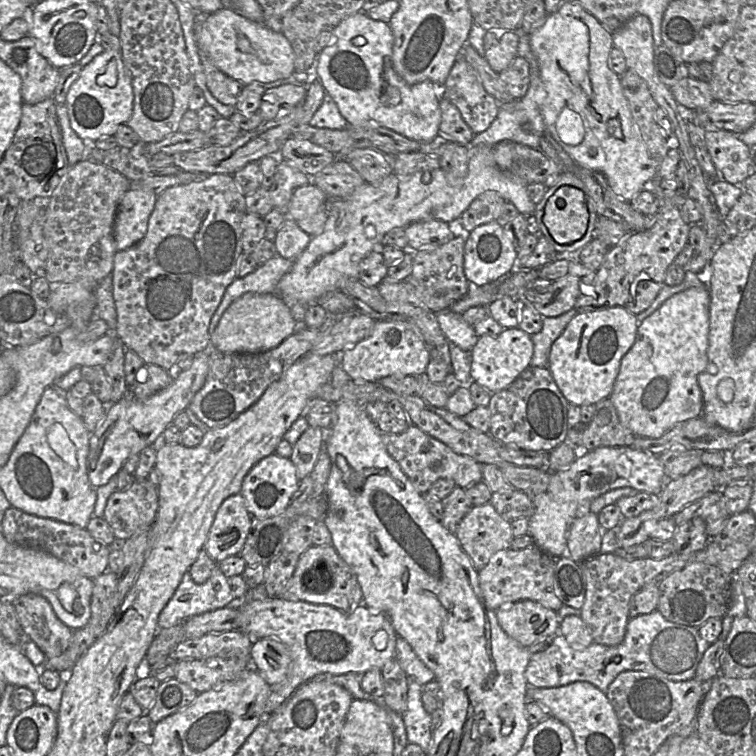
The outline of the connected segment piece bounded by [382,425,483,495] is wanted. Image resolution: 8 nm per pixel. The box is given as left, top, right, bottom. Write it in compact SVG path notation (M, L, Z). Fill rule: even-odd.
M414 425L399 435L382 433L382 441L390 456L399 464L416 490L424 495L439 479L452 480L456 486L468 488L482 481L481 465L472 458L454 452Z

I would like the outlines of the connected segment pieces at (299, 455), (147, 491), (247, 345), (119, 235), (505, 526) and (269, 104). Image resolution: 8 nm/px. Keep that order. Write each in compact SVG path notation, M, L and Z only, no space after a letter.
M308 427L293 445L290 460L296 467L299 481L310 475L325 443L326 431L318 427Z
M134 479L126 490L115 491L107 500L103 518L117 540L149 531L159 508L158 487L146 479Z
M246 293L235 300L223 313L210 335L211 346L223 354L257 354L269 351L292 335L295 320L291 307L279 295L273 293Z
M128 190L117 210L113 235L117 251L125 250L145 237L157 195L151 190Z
M490 502L473 506L459 523L455 536L477 571L494 554L509 549L514 539L511 522L502 518Z
M282 84L276 87L267 87L262 96L259 113L265 121L290 113L305 98L306 85Z

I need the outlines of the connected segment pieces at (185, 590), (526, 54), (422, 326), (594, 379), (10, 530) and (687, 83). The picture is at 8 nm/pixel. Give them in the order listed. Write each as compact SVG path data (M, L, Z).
M219 565L214 568L209 579L203 584L195 583L187 571L183 575L173 596L161 611L158 618L158 629L172 627L188 617L208 611L214 611L227 606L239 607L243 604L242 598L248 590L249 587L242 575L227 577L223 574Z
M520 32L518 56L525 58L530 67L530 84L525 96L510 103L500 105L498 115L491 125L483 132L474 135L469 148L480 146L494 146L502 141L513 141L531 148L539 148L539 140L545 137L546 126L541 113L542 85L538 61L532 52L529 35Z
M341 278L338 281L338 291L349 296L355 303L356 310L361 312L375 321L398 321L409 324L415 334L424 342L431 360L443 364L450 371L451 358L449 352L449 342L442 333L438 324L436 313L426 307L420 307L407 302L390 302L385 300L379 293L377 286L368 287L360 282L357 278Z
M622 307L579 311L553 342L547 368L569 404L595 405L610 396L623 356L635 342L636 315Z
M11 506L1 522L6 539L22 547L44 551L76 568L85 576L95 579L108 570L110 546L96 540L86 528L49 518L28 514Z
M687 77L671 88L677 103L690 111L703 110L715 100L708 82Z

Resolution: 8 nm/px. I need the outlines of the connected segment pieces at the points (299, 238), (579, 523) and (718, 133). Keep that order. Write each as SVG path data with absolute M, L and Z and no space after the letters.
M286 216L273 242L278 255L296 260L307 248L311 238L292 218Z
M588 512L578 515L568 531L567 555L577 563L602 552L603 528L598 514Z
M705 130L704 138L718 179L742 186L751 174L750 147L725 130Z

